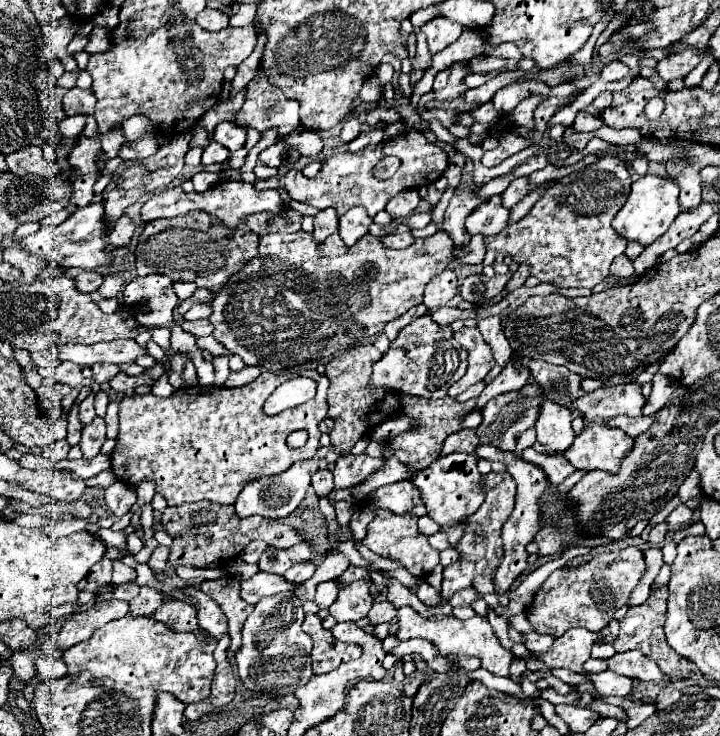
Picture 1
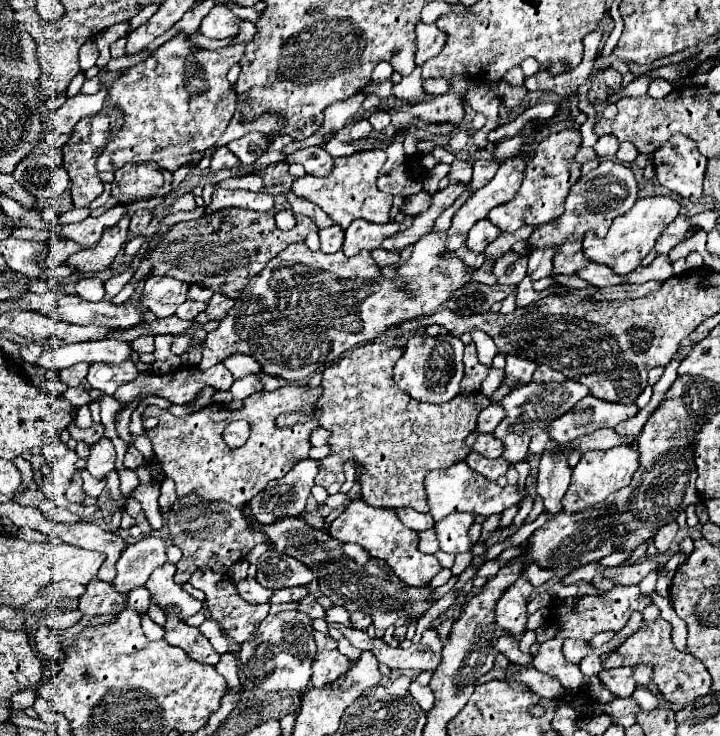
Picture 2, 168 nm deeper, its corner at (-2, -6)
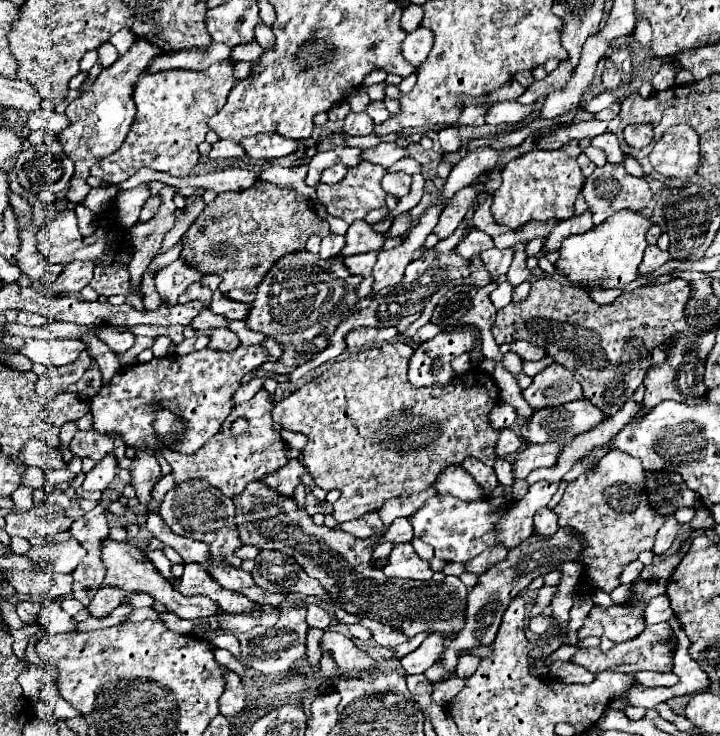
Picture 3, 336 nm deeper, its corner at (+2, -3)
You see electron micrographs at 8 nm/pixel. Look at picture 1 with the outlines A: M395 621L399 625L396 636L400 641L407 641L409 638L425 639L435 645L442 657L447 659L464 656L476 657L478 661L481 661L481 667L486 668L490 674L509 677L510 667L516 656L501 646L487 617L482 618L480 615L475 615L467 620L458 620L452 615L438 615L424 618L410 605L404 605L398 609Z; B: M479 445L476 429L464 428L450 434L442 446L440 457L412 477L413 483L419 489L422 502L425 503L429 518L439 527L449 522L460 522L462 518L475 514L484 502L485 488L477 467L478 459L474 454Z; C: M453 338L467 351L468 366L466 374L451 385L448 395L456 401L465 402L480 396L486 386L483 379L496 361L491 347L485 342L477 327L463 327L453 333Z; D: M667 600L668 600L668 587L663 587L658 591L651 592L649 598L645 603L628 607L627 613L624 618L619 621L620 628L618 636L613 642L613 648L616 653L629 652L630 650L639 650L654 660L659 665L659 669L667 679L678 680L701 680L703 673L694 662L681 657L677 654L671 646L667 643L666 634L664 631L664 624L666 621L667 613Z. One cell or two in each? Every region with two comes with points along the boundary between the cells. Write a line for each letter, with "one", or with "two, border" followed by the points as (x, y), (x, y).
A: one
B: two, border (473, 454), (453, 451), (440, 456)
C: two, border (482, 381), (467, 387), (456, 399)
D: one

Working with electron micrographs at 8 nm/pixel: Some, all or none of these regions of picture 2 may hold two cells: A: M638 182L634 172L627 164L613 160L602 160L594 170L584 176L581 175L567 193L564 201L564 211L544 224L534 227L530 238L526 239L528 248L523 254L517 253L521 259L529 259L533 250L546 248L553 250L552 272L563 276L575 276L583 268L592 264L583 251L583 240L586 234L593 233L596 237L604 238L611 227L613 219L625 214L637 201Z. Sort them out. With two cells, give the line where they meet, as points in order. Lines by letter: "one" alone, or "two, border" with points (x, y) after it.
A: one

